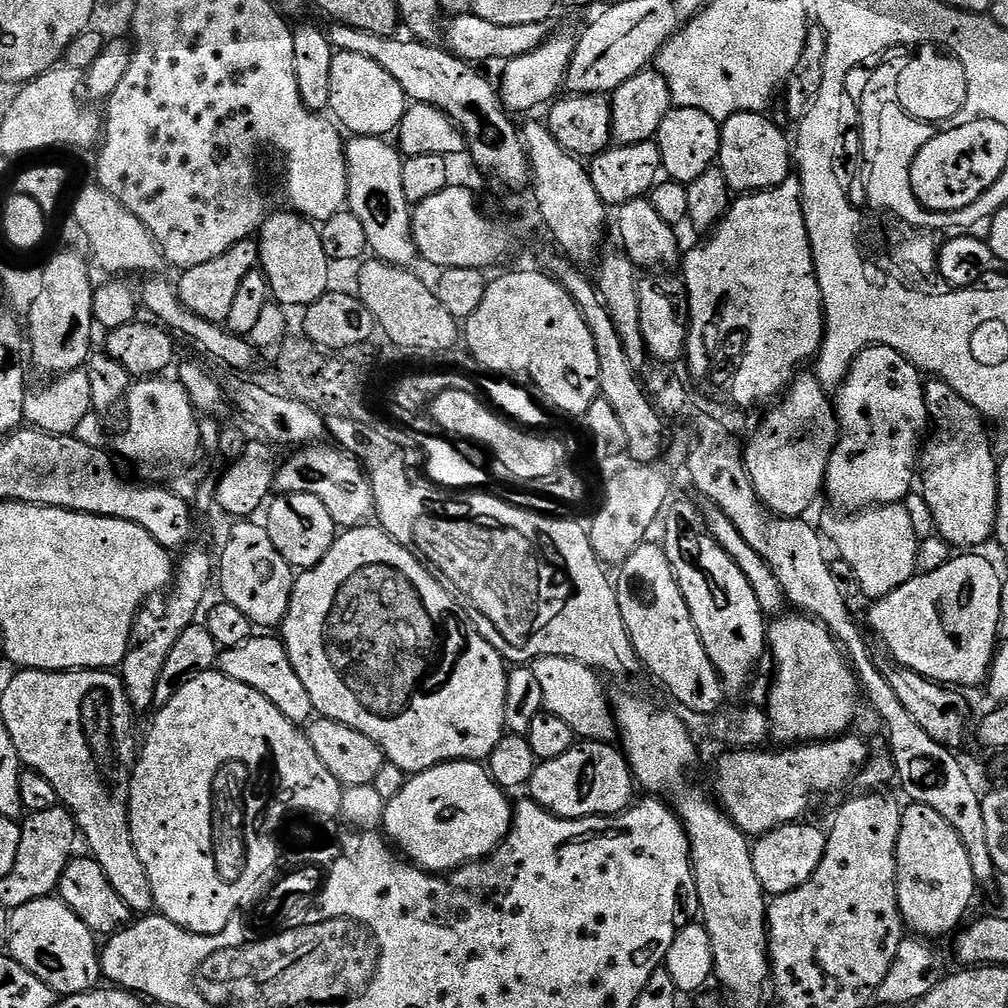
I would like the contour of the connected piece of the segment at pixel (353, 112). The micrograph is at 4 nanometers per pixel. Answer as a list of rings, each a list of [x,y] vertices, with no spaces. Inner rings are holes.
[[[336,52],[333,55],[328,106],[341,129],[349,128],[352,136],[391,137],[397,131],[409,105],[408,95],[402,86],[398,86],[398,82],[394,82],[394,78],[390,78],[390,74],[386,74],[378,62],[362,58],[362,54]]]

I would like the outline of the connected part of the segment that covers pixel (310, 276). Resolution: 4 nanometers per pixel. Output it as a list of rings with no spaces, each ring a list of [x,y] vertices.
[[[285,210],[269,214],[260,225],[258,247],[258,268],[268,279],[271,299],[277,305],[303,310],[330,290],[332,261],[323,249],[319,227],[300,213]]]

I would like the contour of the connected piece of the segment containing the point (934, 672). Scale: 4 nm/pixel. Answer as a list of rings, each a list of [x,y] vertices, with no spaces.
[[[976,554],[953,555],[938,570],[916,574],[890,595],[875,601],[868,612],[873,630],[889,648],[885,649],[892,659],[922,674],[928,680],[945,686],[959,686],[964,690],[969,690],[975,684],[983,685],[987,681],[988,668],[998,647],[1002,602],[1001,573],[996,573],[995,566],[986,557],[972,555]]]

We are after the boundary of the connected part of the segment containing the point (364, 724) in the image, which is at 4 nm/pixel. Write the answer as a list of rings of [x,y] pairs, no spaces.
[[[352,527],[341,531],[333,542],[332,549],[326,554],[326,558],[322,558],[322,562],[315,564],[313,568],[303,569],[295,577],[290,606],[282,625],[284,649],[288,651],[290,666],[294,666],[294,674],[302,678],[302,686],[306,686],[306,694],[310,694],[313,709],[323,719],[342,722],[342,726],[350,726],[350,730],[358,730],[358,734],[366,734],[370,742],[378,742],[378,746],[384,751],[385,761],[398,766],[405,774],[425,772],[428,768],[448,764],[451,760],[487,761],[506,735],[504,719],[509,669],[506,667],[504,657],[469,624],[464,611],[456,605],[452,595],[420,565],[417,556],[390,539],[379,527],[366,527]]]

